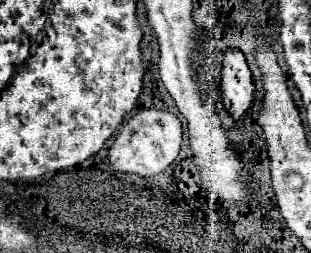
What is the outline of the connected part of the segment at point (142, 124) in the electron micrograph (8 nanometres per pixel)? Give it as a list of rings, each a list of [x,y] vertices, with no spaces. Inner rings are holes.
[[[139,110],[125,122],[113,144],[107,150],[107,158],[113,170],[123,174],[137,174],[137,176],[155,176],[163,172],[179,154],[181,148],[181,122],[171,112],[165,110]]]

